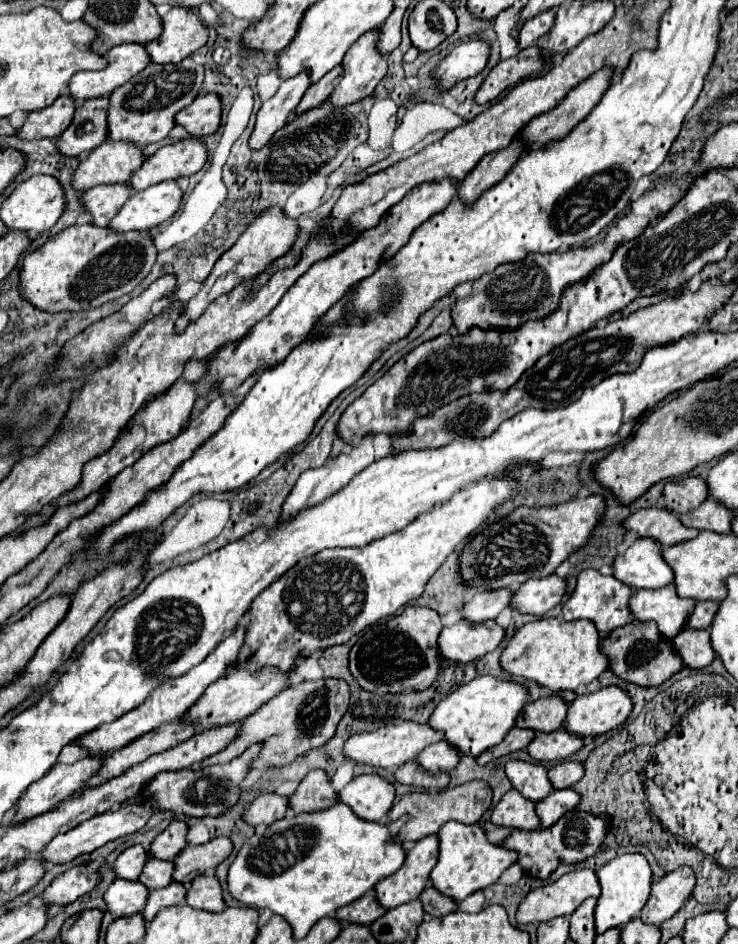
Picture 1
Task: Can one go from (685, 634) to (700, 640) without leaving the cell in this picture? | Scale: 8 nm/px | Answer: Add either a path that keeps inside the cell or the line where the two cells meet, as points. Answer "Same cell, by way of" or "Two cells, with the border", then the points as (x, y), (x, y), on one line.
Same cell, by way of (693, 639)

